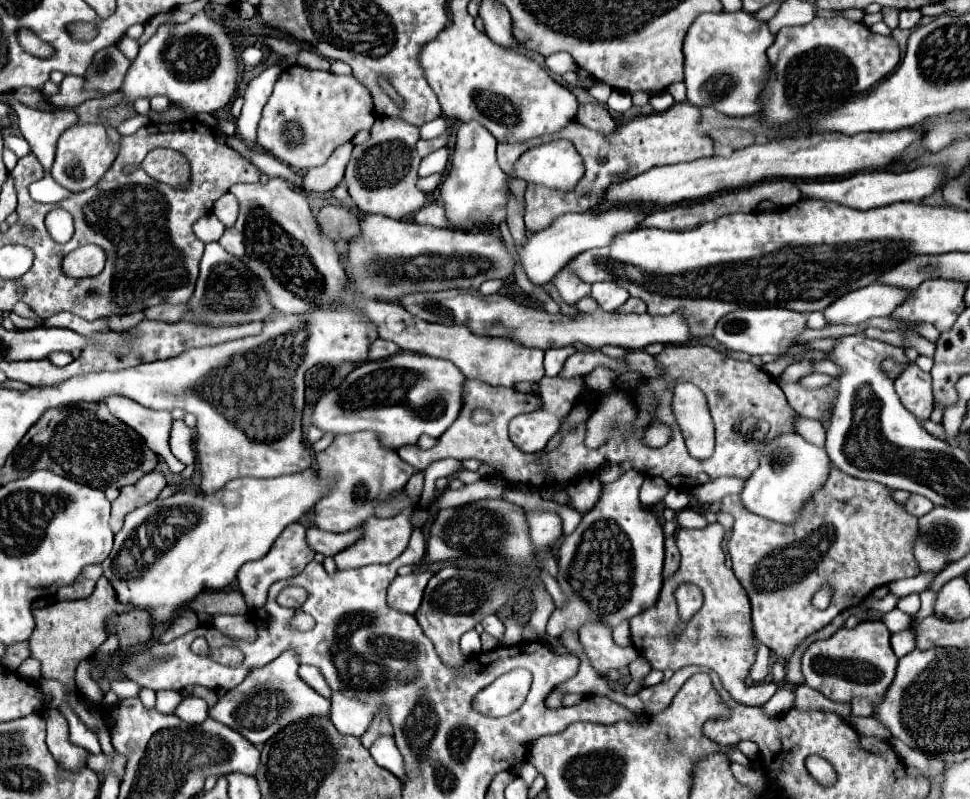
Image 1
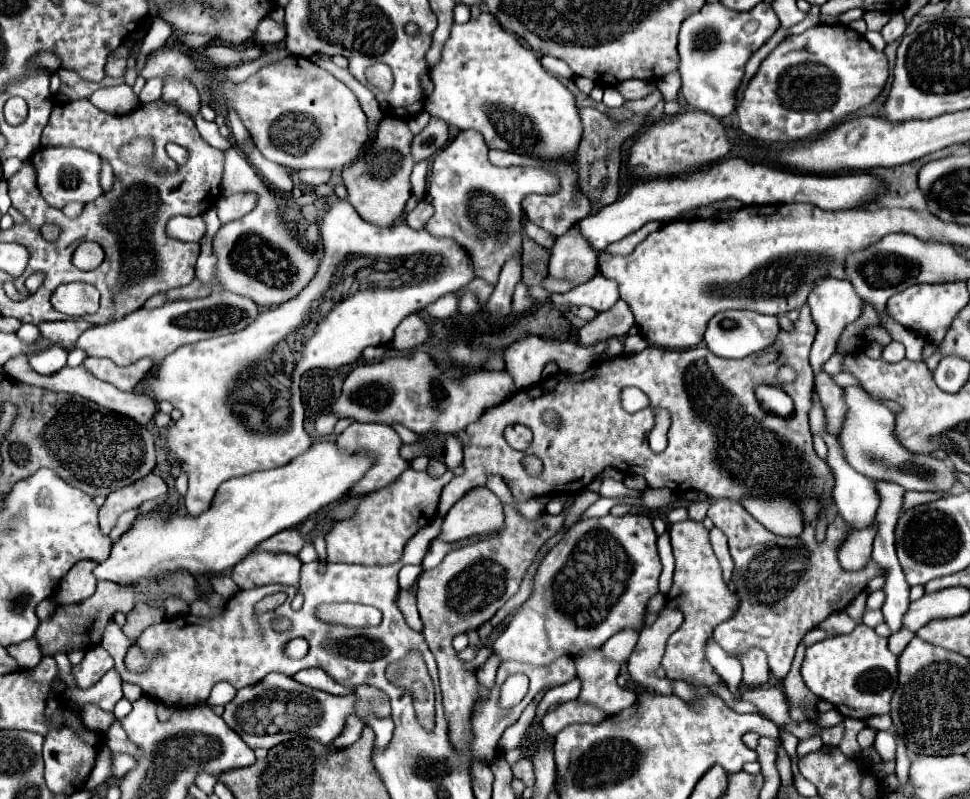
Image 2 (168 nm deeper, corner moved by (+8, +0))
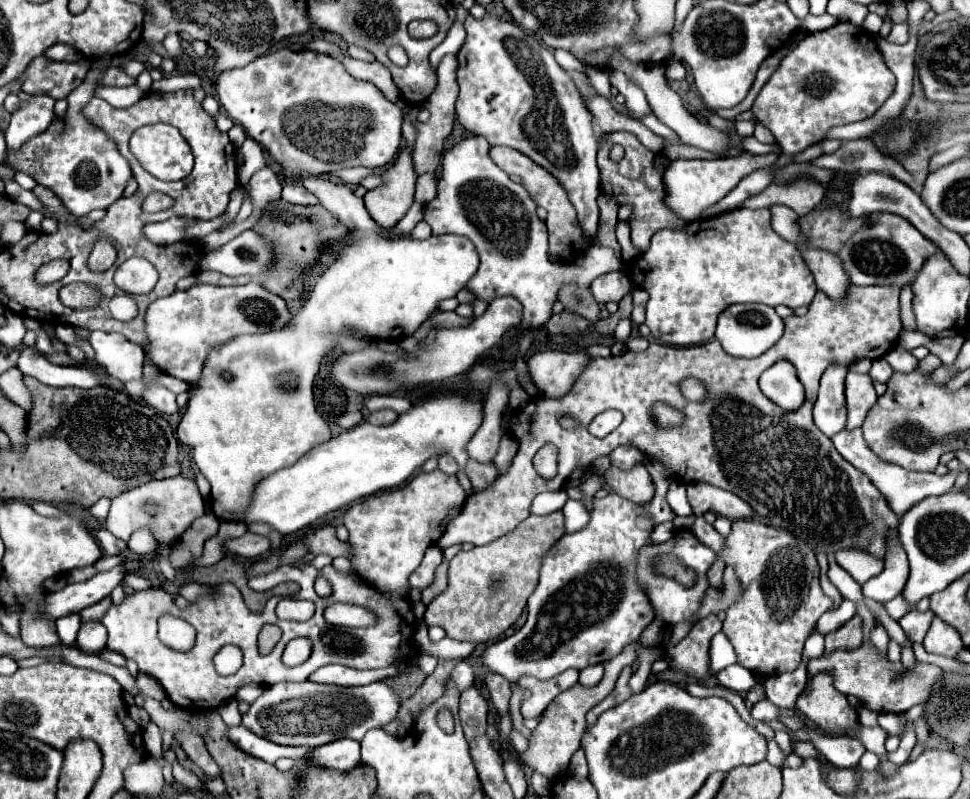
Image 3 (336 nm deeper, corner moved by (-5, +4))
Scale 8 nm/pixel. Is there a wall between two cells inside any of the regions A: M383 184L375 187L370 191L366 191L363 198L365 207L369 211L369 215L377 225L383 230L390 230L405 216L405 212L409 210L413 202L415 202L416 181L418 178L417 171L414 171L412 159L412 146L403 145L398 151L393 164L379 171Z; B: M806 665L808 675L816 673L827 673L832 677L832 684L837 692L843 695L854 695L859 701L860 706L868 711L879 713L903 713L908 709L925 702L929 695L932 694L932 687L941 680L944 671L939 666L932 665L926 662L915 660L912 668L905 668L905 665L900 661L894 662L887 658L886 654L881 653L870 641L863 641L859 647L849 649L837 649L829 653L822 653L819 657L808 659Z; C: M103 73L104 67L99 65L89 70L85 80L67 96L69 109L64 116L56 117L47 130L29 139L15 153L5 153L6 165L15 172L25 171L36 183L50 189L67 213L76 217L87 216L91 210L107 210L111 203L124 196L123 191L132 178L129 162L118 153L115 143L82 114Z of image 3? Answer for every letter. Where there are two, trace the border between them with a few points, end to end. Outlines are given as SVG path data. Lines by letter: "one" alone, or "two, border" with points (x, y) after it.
A: one
B: one
C: one

